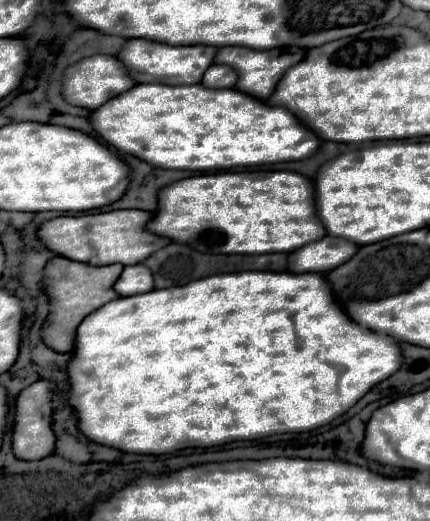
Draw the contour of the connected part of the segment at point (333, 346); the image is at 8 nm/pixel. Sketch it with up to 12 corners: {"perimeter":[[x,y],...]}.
{"perimeter":[[324,273],[120,297],[80,431],[162,455],[308,431],[402,365]]}

